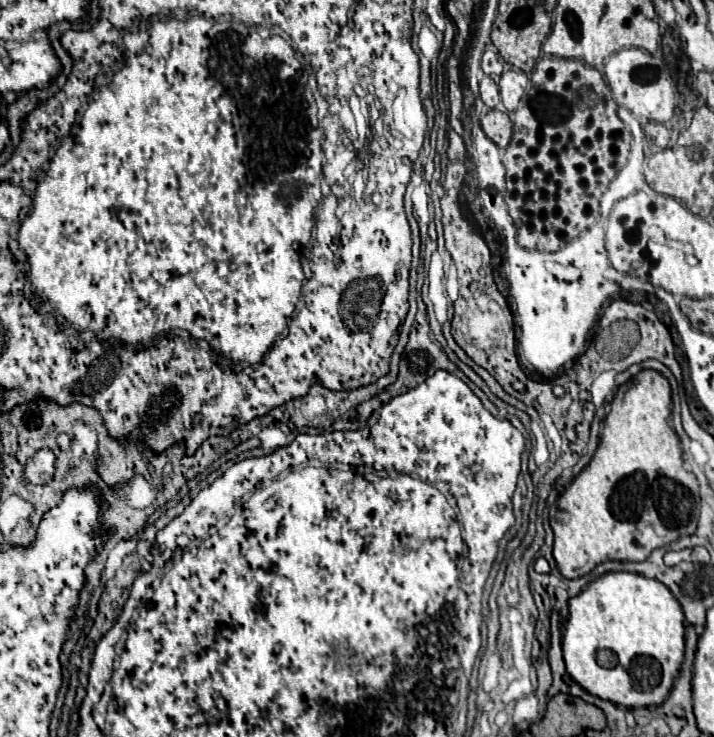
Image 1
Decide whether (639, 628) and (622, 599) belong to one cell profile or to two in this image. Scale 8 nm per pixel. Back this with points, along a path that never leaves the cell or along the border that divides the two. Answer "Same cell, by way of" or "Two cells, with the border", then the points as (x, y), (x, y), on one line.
Same cell, by way of (632, 607)

